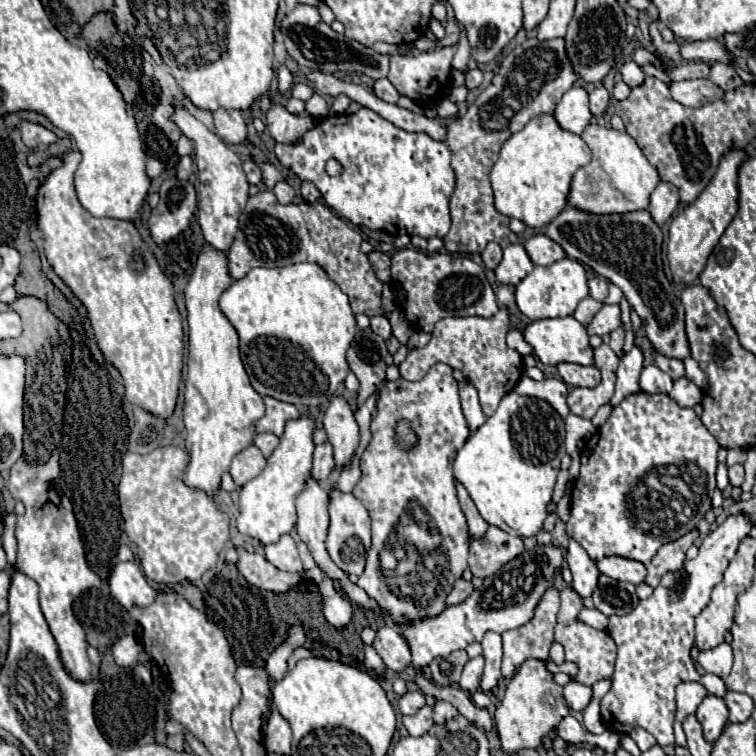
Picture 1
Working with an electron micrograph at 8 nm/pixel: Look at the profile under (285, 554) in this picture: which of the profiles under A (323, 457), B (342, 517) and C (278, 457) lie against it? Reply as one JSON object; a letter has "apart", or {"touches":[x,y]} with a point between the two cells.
{"A":"apart","B":"apart","C":{"touches":[278,538]}}

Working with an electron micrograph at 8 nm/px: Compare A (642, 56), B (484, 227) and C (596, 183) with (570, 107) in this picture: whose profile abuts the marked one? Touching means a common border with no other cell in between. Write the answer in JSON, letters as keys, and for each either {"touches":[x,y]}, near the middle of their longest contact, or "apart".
{"A":"apart","B":{"touches":[561,97]},"C":{"touches":[585,127]}}

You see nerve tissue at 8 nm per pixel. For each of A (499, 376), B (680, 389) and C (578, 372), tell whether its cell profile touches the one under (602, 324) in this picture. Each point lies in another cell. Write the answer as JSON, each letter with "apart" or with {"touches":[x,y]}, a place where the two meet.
{"A":"apart","B":"apart","C":"apart"}

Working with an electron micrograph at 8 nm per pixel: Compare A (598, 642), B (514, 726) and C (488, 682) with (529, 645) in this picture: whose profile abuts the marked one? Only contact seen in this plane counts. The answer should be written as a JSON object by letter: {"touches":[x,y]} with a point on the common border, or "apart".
{"A":{"touches":[557,617]},"B":{"touches":[525,661]},"C":{"touches":[502,654]}}

